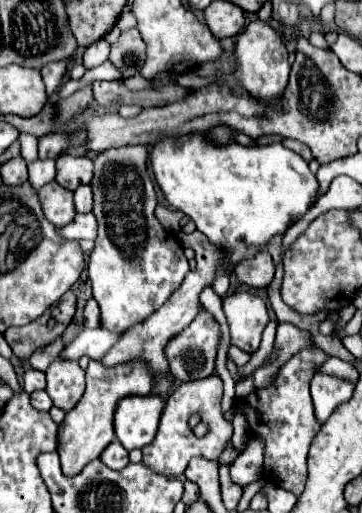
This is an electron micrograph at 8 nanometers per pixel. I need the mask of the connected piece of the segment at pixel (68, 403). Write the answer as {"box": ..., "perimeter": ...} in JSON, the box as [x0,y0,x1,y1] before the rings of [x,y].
{"box":[46,360,86,412],"perimeter":[[[54,360],[48,366],[48,370],[46,370],[46,382],[48,382],[46,384],[46,392],[52,396],[54,406],[62,408],[64,412],[72,410],[78,404],[78,400],[84,394],[84,386],[86,386],[86,382],[84,382],[84,370],[80,368],[80,364],[76,360]]]}

